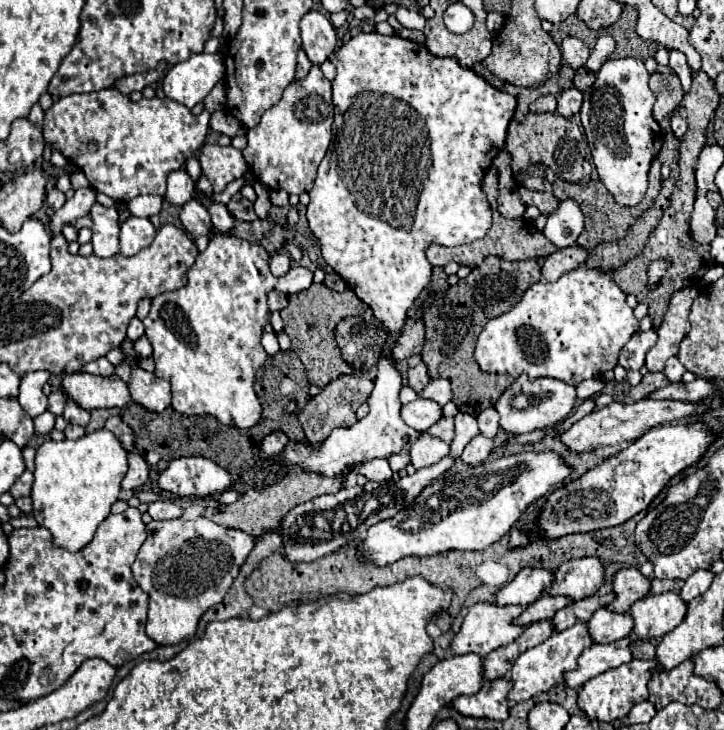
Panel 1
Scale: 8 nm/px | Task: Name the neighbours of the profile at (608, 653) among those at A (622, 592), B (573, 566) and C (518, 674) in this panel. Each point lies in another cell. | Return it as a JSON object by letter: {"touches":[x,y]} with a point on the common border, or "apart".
{"A":"apart","B":"apart","C":{"touches":[576,662]}}

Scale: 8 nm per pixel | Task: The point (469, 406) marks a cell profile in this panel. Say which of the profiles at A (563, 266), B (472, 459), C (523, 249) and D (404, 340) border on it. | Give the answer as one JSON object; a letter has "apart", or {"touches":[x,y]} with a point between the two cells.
{"A":{"touches":[540,269]},"B":"apart","C":{"touches":[505,259]},"D":{"touches":[425,335]}}

